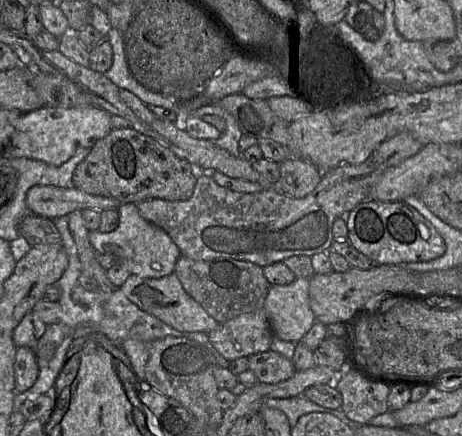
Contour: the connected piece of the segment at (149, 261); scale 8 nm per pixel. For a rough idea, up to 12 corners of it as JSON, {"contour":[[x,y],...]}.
{"contour":[[135,203],[107,233],[89,231],[95,252],[131,275],[173,273],[181,252]]}

